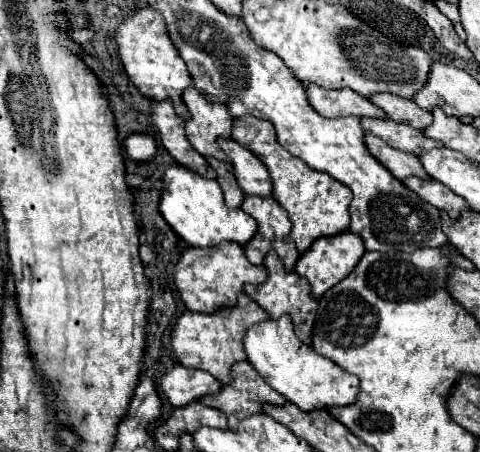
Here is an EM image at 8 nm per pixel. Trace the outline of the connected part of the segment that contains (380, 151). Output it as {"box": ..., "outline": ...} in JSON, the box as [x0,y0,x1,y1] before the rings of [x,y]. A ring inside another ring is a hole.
{"box":[365,134,429,182],"outline":[[[367,134],[365,136],[365,144],[369,148],[369,152],[387,168],[391,170],[391,174],[395,178],[399,178],[401,182],[409,176],[417,176],[417,178],[429,178],[425,174],[425,168],[421,166],[419,158],[415,154],[407,154],[407,152],[401,152],[397,148],[391,148],[387,146],[381,138],[373,136],[373,134]]]}

